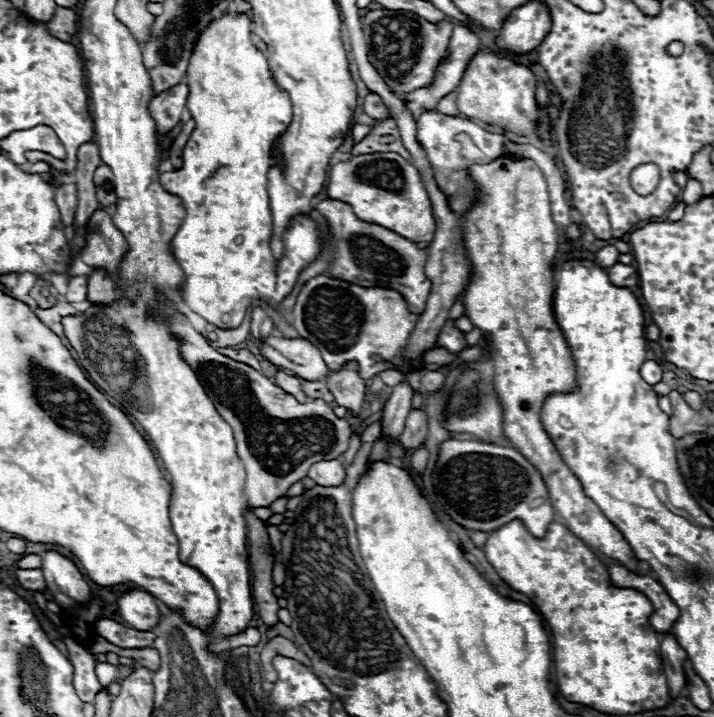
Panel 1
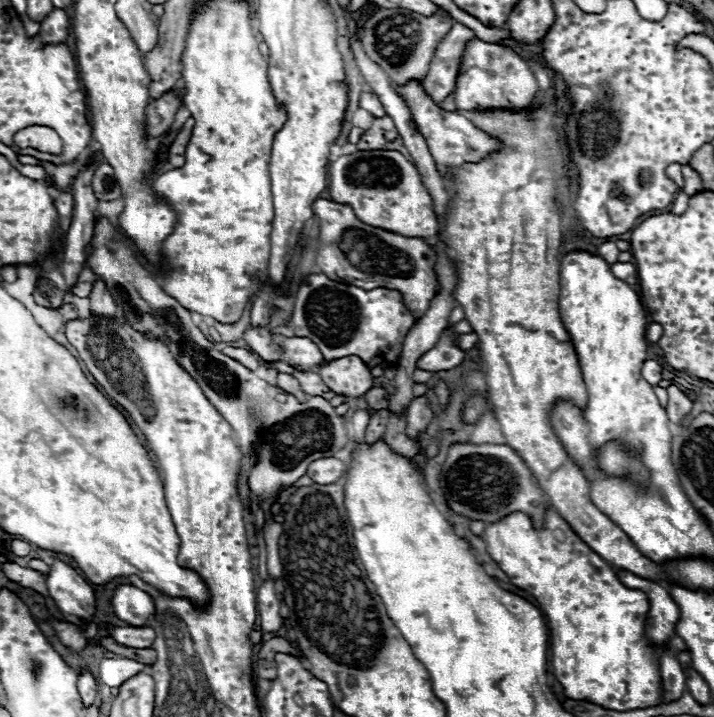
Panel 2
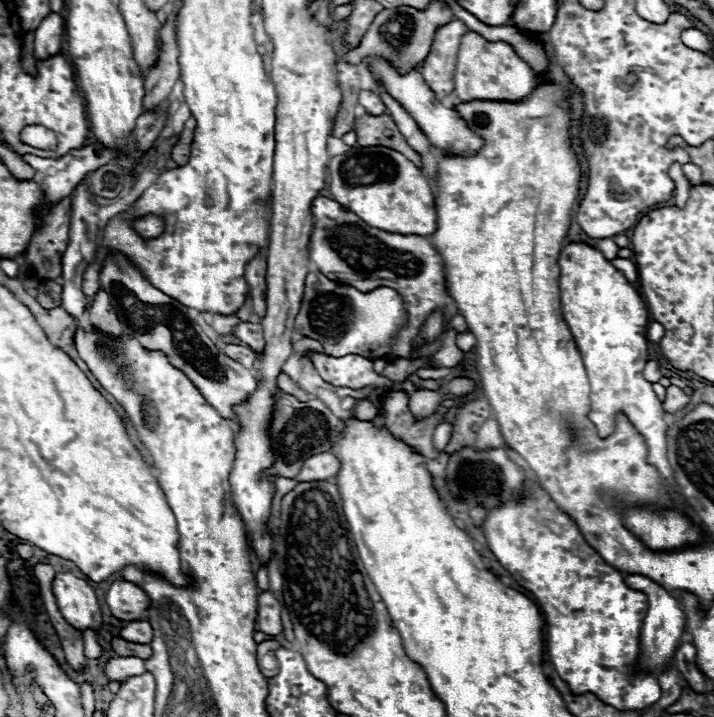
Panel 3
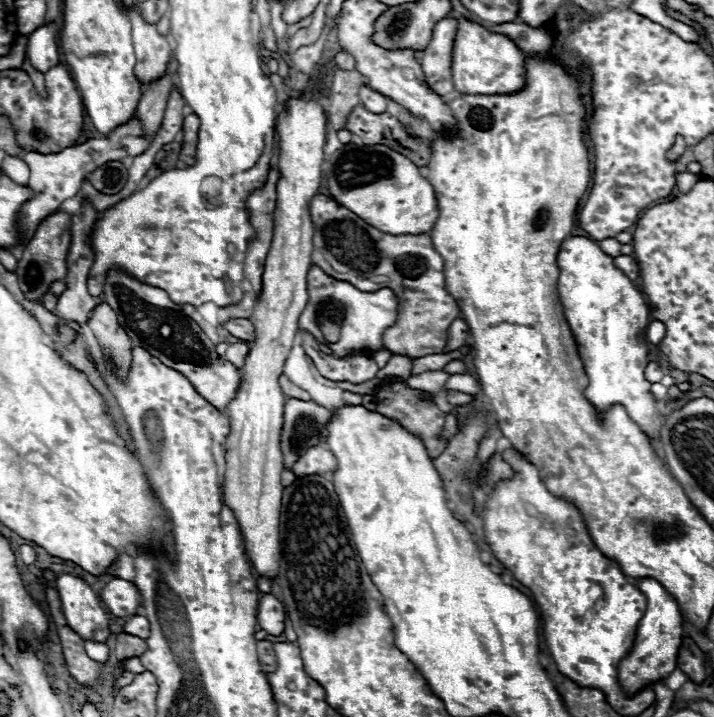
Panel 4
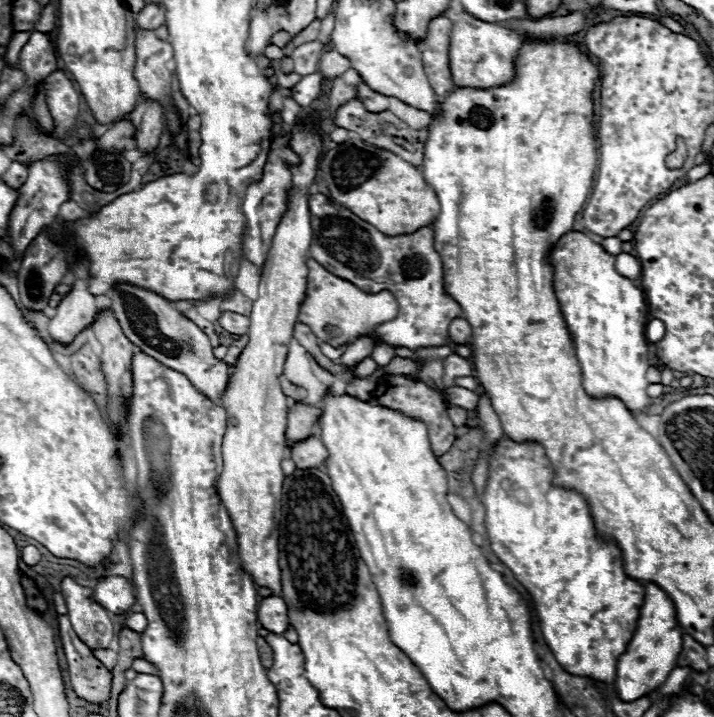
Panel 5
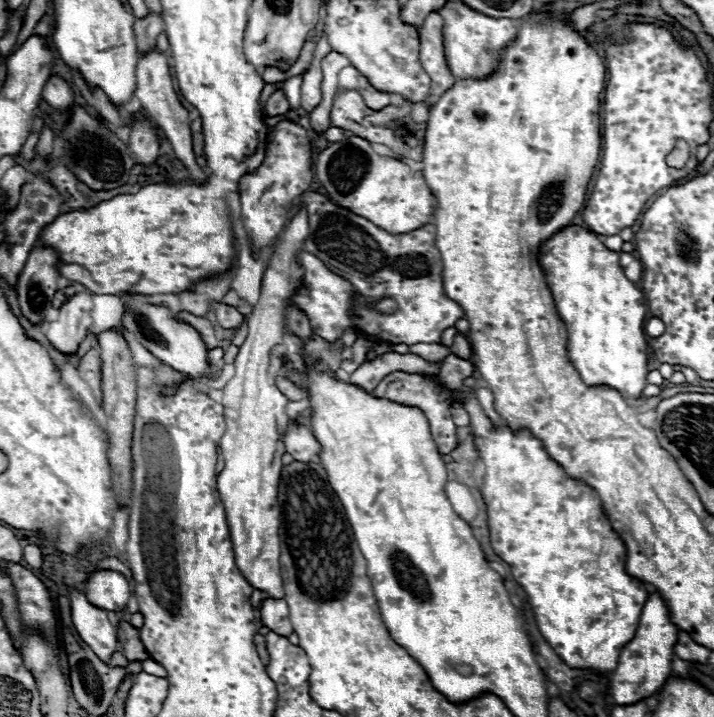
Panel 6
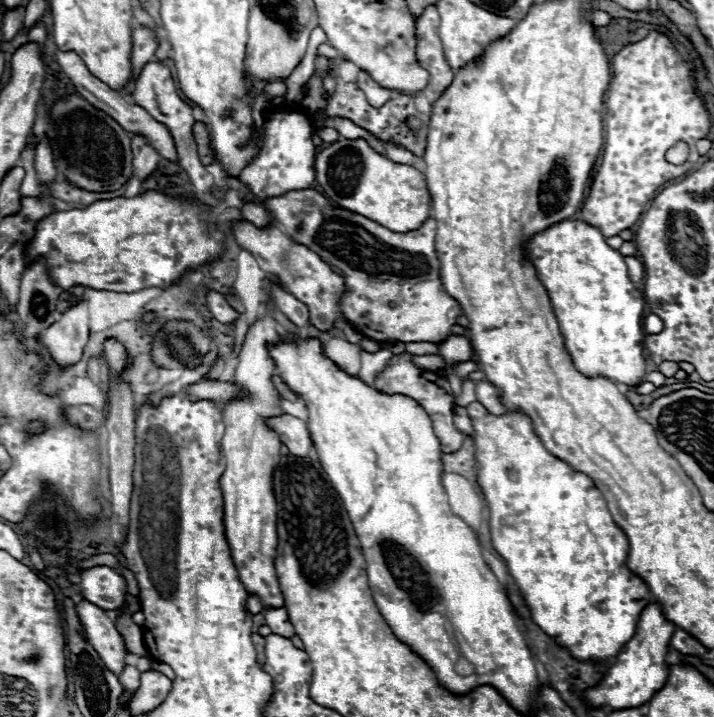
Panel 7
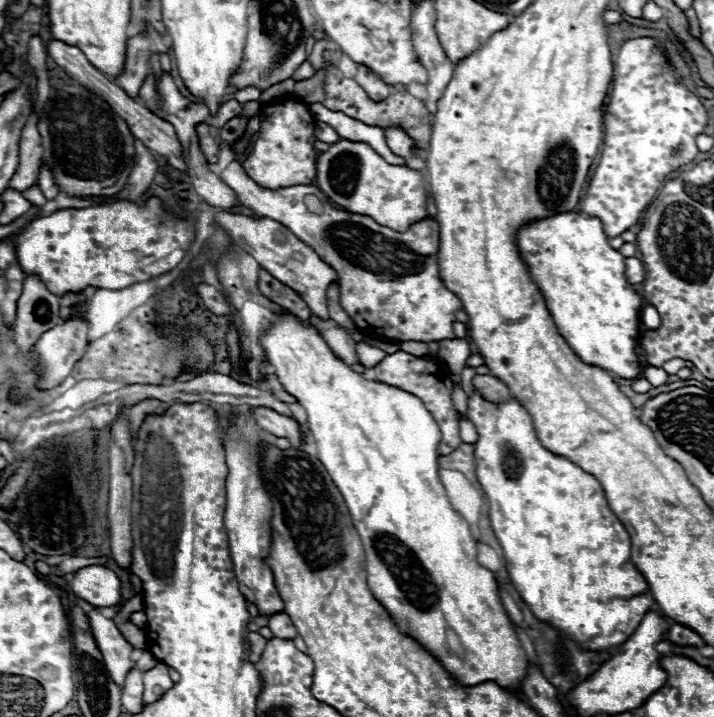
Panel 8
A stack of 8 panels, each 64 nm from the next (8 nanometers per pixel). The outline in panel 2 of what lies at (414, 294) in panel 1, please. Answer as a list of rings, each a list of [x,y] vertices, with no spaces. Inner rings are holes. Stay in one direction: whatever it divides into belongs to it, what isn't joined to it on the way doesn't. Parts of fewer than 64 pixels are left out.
[[[318,198],[312,204],[314,214],[320,218],[320,240],[316,262],[320,270],[338,282],[348,282],[364,290],[392,288],[404,298],[406,308],[418,320],[430,306],[430,300],[438,292],[438,280],[432,272],[436,254],[422,238],[406,238],[376,226],[360,222],[348,204],[330,202]]]

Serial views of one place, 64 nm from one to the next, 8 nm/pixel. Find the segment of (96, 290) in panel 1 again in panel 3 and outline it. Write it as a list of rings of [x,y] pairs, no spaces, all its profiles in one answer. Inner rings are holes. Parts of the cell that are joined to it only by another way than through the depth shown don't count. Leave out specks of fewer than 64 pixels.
[[[100,288],[94,296],[92,296],[92,306],[88,308],[90,312],[90,322],[94,326],[98,326],[104,334],[110,334],[110,336],[120,336],[122,334],[122,326],[120,326],[120,320],[110,304],[110,296],[104,288]]]

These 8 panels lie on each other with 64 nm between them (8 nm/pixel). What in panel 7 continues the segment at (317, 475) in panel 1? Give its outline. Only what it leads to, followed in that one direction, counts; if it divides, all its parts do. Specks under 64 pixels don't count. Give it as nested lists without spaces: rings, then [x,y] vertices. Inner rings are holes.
[[[284,414],[280,418],[272,418],[270,426],[278,432],[280,440],[286,444],[286,448],[290,450],[292,456],[308,456],[314,442],[310,438],[306,422]]]

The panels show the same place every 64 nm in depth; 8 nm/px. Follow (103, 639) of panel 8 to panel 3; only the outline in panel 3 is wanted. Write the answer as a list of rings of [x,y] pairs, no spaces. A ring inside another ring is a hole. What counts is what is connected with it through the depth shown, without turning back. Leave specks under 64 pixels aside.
[[[56,572],[52,580],[52,592],[58,610],[62,612],[68,624],[80,630],[100,628],[102,614],[100,614],[98,598],[86,580],[76,578],[72,572]]]

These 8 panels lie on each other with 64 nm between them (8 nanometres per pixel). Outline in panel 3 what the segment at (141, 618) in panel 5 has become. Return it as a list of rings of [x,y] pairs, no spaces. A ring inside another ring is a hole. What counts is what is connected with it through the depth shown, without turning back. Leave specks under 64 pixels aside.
[[[140,620],[140,622],[128,622],[128,626],[120,630],[120,636],[124,640],[134,640],[134,644],[150,644],[150,640],[154,638],[154,630],[144,620]]]

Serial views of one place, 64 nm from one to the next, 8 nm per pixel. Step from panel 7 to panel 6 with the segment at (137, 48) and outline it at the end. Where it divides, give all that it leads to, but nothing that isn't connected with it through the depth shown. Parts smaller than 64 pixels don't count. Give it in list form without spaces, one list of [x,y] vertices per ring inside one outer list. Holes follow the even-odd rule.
[[[150,12],[144,18],[138,18],[134,22],[134,34],[136,34],[136,44],[138,44],[138,54],[146,52],[148,48],[154,46],[156,36],[164,30],[164,20],[162,16]]]

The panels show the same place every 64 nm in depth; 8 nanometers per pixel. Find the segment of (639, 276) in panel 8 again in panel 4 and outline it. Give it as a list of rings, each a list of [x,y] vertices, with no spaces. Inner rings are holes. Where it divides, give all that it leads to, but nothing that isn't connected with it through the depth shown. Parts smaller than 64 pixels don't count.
[[[616,256],[616,258],[614,258],[614,266],[620,268],[630,280],[636,280],[638,274],[640,274],[638,264],[636,264],[636,260],[634,260],[632,256]]]

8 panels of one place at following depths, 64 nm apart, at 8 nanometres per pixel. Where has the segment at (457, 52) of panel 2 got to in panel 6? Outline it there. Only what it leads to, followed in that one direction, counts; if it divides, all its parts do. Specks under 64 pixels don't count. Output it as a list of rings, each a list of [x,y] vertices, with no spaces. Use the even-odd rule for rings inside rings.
[[[438,12],[428,14],[420,28],[420,64],[430,76],[430,94],[440,98],[446,90],[454,86],[454,76],[446,64],[444,54],[444,20]]]

